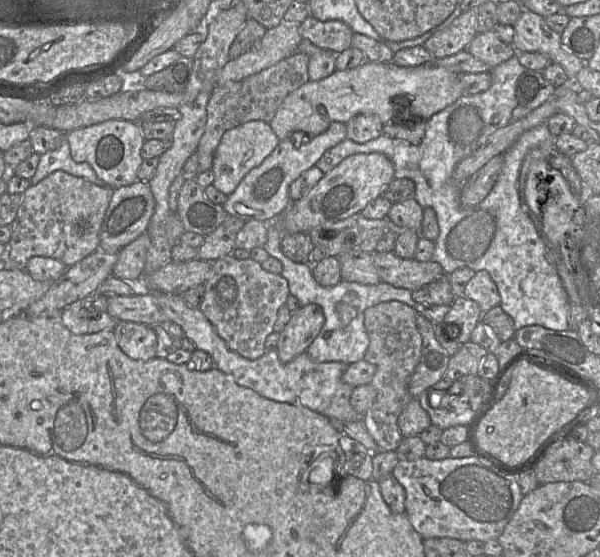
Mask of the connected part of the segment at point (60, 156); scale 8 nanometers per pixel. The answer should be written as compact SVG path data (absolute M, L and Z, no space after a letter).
M66 134L59 147L40 155L38 167L30 181L32 184L37 184L56 170L62 170L71 175L82 177L101 187L108 186L98 178L87 162L78 163L73 160Z

